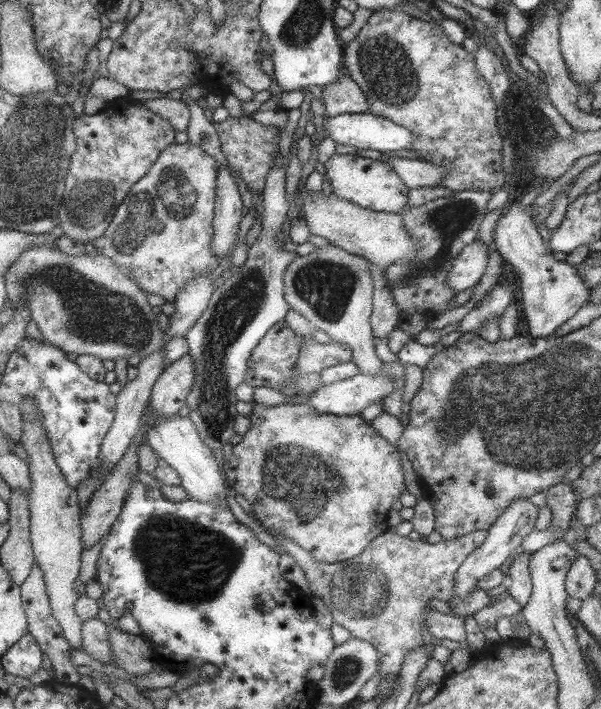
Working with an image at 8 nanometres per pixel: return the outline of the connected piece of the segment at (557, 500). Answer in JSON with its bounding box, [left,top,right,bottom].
[546,481,577,530]

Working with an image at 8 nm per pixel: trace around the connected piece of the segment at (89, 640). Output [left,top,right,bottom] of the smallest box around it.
[83,618,113,665]

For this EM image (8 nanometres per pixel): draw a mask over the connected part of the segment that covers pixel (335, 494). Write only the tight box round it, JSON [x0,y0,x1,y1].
[224,400,408,564]

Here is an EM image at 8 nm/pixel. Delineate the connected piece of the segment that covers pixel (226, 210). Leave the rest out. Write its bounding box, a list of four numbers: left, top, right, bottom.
[213,166,242,260]

